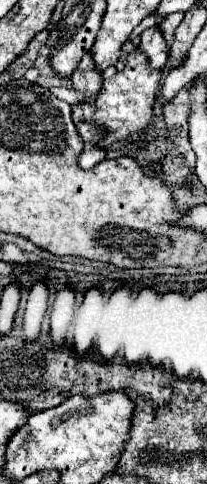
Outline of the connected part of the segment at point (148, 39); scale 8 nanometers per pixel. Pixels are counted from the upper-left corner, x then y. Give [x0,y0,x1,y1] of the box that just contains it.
[137,27,169,69]

